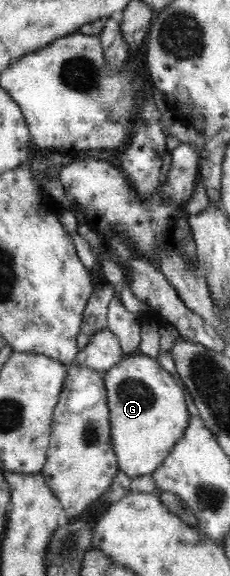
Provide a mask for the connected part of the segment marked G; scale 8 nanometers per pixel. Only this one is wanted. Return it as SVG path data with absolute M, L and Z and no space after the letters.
M139 353L125 355L104 375L110 411L110 439L118 468L130 478L152 474L189 425L191 416L183 389L156 358Z

